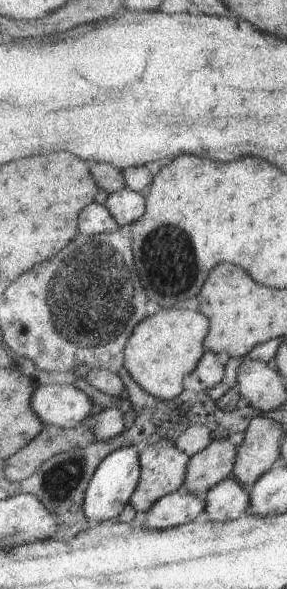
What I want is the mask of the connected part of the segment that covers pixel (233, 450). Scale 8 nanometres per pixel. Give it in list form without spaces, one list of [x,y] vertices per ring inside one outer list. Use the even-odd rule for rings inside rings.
[[[228,437],[213,439],[201,453],[190,459],[186,471],[185,487],[190,493],[206,498],[206,495],[220,483],[234,477],[238,461],[238,446]]]

